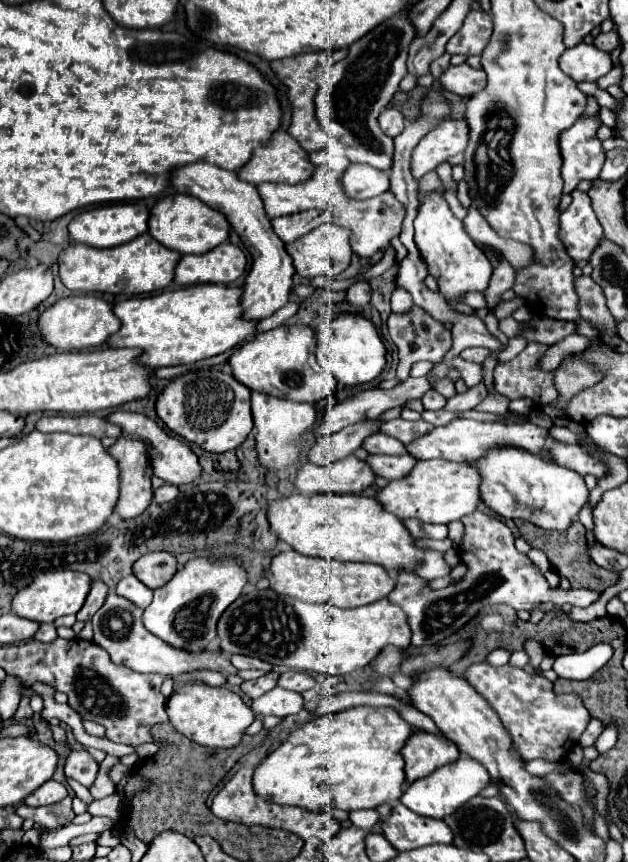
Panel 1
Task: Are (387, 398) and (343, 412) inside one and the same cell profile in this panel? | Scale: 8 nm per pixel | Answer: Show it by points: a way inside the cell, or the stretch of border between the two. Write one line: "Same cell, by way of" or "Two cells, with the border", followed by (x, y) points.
Same cell, by way of (365, 404)

